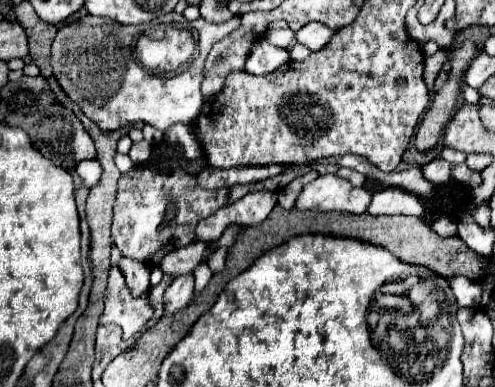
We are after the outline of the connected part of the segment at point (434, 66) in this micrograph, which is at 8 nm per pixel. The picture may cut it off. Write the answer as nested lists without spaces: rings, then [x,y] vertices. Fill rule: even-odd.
[[[439,48],[433,56],[429,56],[429,58],[425,60],[425,84],[427,84],[429,90],[433,90],[435,78],[437,78],[437,74],[441,72],[443,64],[449,60],[449,54],[451,54],[451,52],[449,52],[447,48]]]

